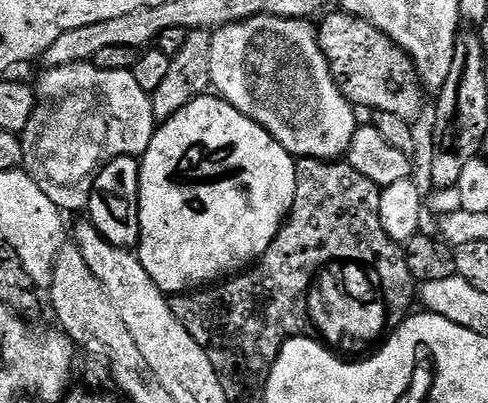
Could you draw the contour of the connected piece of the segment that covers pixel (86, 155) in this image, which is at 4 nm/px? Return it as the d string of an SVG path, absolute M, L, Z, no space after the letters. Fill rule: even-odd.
M94 61L90 62L73 62L64 66L53 66L42 71L44 74L40 76L39 83L34 83L33 89L37 99L33 116L29 116L29 124L25 124L21 139L23 142L23 163L22 169L37 184L37 188L41 188L41 192L45 192L45 196L49 196L49 200L53 200L53 204L59 206L60 211L67 210L83 210L88 209L91 200L91 190L95 186L95 173L99 167L105 162L111 162L115 158L121 156L129 156L130 158L139 158L147 151L149 144L153 140L157 129L157 123L153 116L153 104L151 96L145 92L145 88L141 88L141 84L137 84L137 80L129 70L118 70L117 72L109 72L105 68L97 68Z

